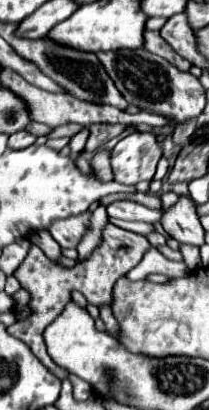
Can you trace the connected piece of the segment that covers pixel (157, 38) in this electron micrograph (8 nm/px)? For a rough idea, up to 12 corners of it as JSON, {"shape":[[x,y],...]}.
{"shape":[[158,30],[144,34],[144,48],[166,58],[178,70],[190,70],[182,56],[172,52]]}

